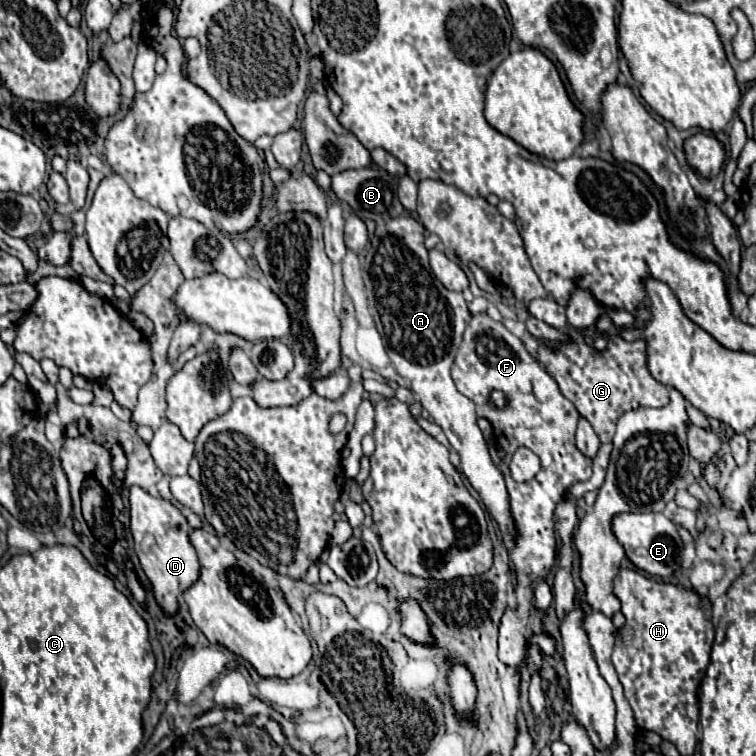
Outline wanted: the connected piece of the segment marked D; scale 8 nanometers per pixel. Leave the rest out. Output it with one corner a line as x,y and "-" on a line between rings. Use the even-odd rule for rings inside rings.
141,487
129,489
129,503
131,503
131,533
135,537
135,551
141,561
141,567
149,581
153,583
155,599
163,607
167,615
173,615
177,611
177,595
183,593
193,581
199,577
199,561
195,555
193,545
189,543
189,523
183,517
183,513
167,499
153,497
-
151,535
153,543
143,549
145,537

